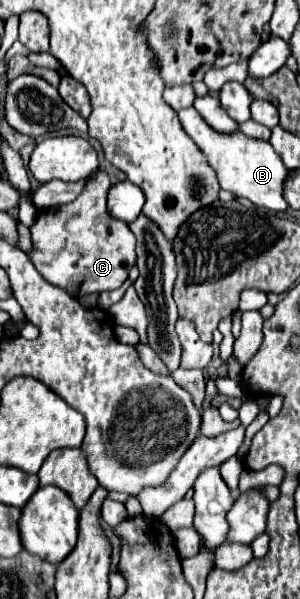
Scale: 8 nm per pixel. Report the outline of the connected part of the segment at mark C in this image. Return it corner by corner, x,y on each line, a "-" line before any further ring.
98,169
74,201
40,211
30,227
32,249
26,253
28,259
48,283
64,289
72,297
86,297
122,287
128,279
128,271
136,263
134,233
124,221
108,215
106,195
110,187
108,173

